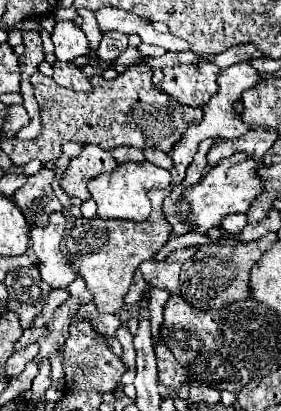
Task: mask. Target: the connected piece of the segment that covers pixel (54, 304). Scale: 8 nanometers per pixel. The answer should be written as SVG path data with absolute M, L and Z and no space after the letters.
M52 290L50 292L50 296L48 296L48 302L46 302L46 306L44 306L44 310L42 310L42 316L38 318L38 320L34 320L34 328L36 326L44 326L48 320L50 320L50 316L52 316L52 312L62 304L62 302L66 302L68 300L68 296L70 296L70 292L68 290Z

